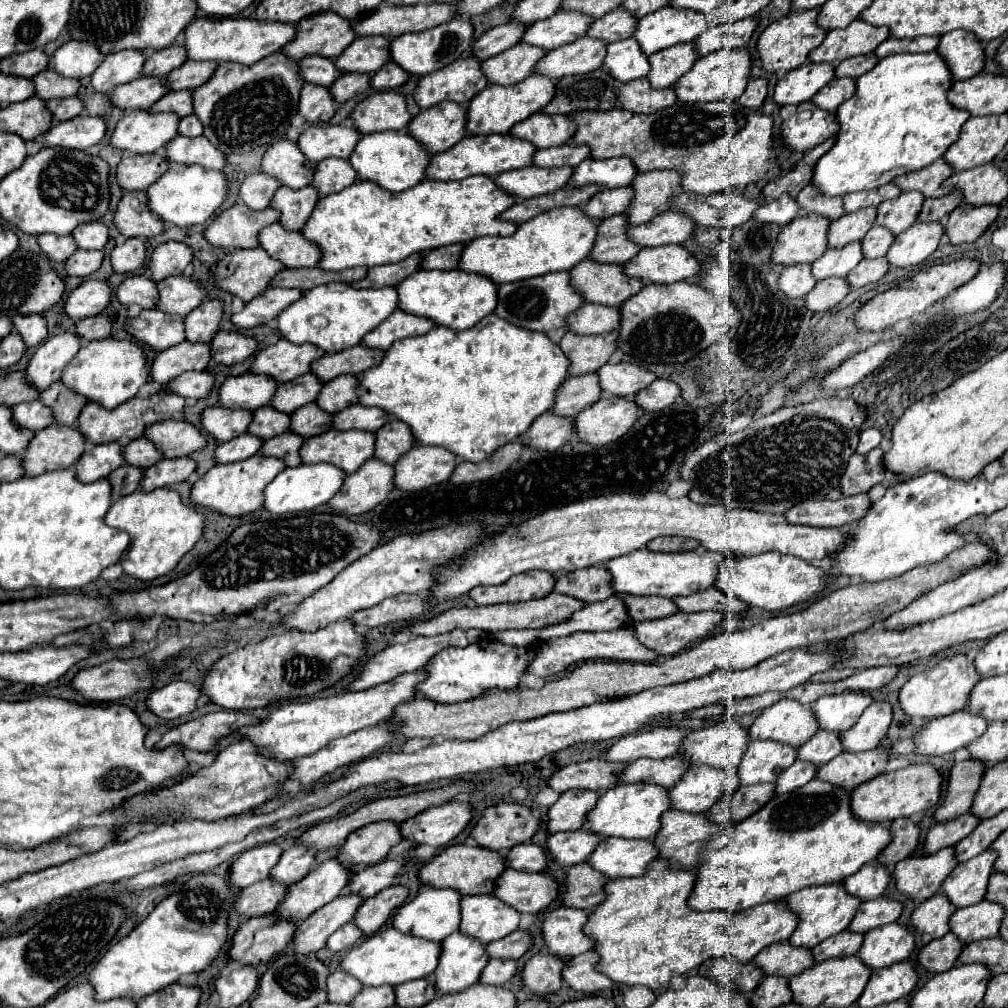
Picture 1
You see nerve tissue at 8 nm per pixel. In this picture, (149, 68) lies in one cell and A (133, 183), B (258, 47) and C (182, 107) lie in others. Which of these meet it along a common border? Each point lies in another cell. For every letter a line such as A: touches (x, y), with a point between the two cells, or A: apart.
A: apart
B: touches (185, 52)
C: apart

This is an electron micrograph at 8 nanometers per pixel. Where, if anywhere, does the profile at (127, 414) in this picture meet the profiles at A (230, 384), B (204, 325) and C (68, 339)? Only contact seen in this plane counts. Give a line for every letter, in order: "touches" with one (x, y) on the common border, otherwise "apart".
A: apart
B: apart
C: apart

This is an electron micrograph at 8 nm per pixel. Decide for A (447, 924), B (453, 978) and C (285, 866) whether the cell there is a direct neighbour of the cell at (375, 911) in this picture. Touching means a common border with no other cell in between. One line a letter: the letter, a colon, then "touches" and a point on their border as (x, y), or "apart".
A: touches (395, 909)
B: apart
C: apart

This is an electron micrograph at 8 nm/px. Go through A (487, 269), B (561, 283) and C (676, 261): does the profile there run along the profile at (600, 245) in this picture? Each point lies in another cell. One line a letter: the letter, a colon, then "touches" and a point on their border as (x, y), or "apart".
A: touches (593, 241)
B: apart
C: touches (631, 257)

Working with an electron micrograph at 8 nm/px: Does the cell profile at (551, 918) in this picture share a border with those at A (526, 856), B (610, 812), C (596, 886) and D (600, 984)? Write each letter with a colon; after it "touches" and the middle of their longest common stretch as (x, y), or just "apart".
A: apart
B: apart
C: touches (576, 908)
D: touches (578, 954)

